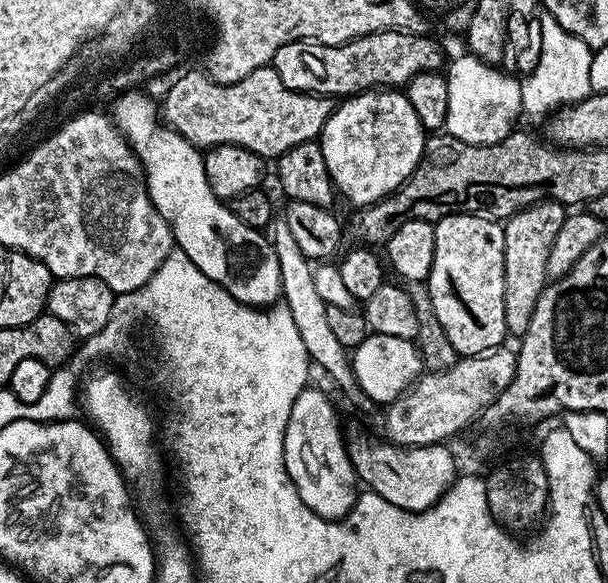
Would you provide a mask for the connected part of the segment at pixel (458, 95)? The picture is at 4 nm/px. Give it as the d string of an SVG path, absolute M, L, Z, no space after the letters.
M472 55L459 57L449 65L445 69L449 87L446 132L474 145L501 143L501 139L505 139L516 128L515 120L523 113L522 84L503 73L498 73L499 69L494 64L487 64Z

